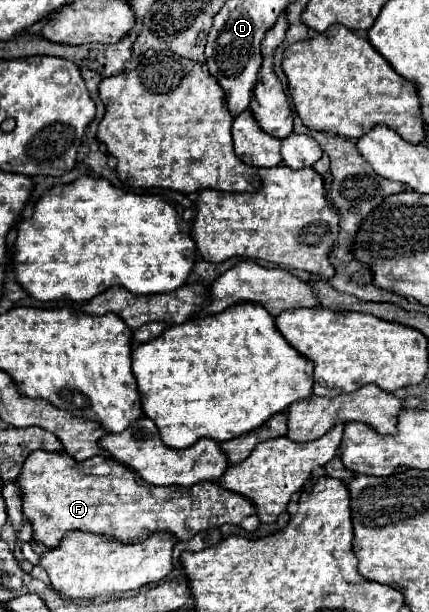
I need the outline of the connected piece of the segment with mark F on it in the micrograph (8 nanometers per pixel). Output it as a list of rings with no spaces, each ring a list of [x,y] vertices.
[[[47,450],[29,454],[17,478],[23,502],[21,510],[33,526],[33,540],[47,548],[57,548],[65,532],[71,530],[105,534],[123,544],[137,544],[159,530],[167,530],[185,542],[201,530],[223,524],[235,524],[247,532],[259,526],[255,506],[245,496],[233,494],[215,482],[199,482],[189,488],[147,486],[143,482],[135,470],[129,470],[113,458],[95,456],[85,462],[75,462],[65,452]]]

